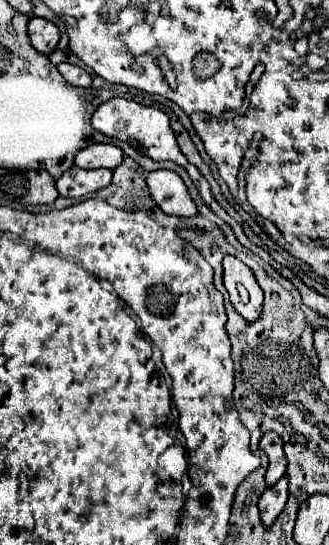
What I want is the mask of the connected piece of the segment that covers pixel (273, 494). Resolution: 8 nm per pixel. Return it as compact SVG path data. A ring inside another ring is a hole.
M282 476L274 486L266 488L258 500L260 508L260 520L264 528L270 528L278 514L284 510L284 504L288 500L288 478Z

